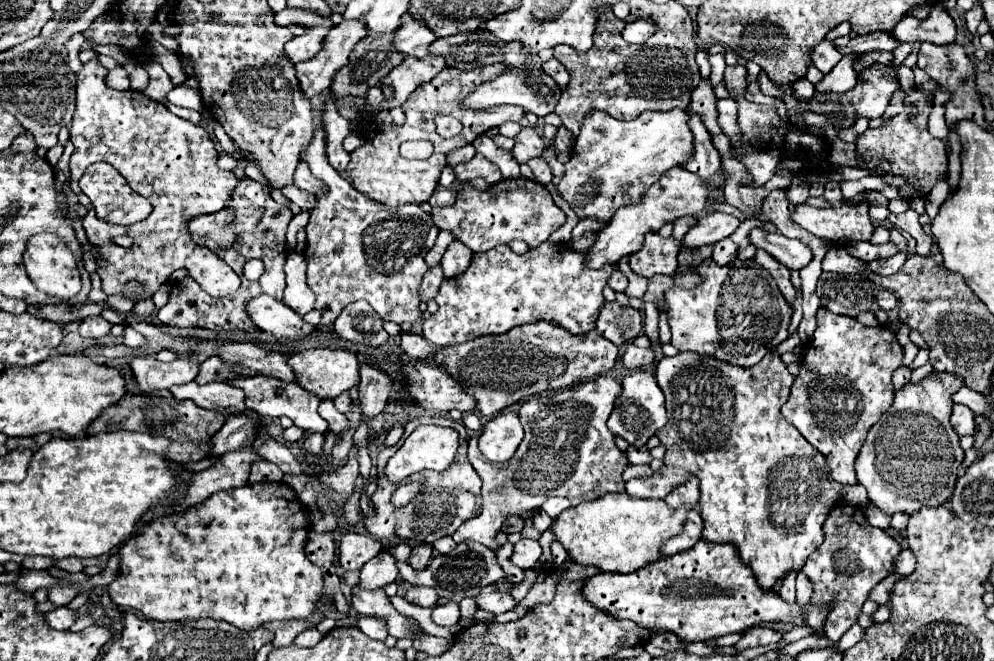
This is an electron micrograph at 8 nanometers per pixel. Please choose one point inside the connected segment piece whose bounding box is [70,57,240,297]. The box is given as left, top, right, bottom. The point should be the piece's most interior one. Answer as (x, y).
(171, 162)

